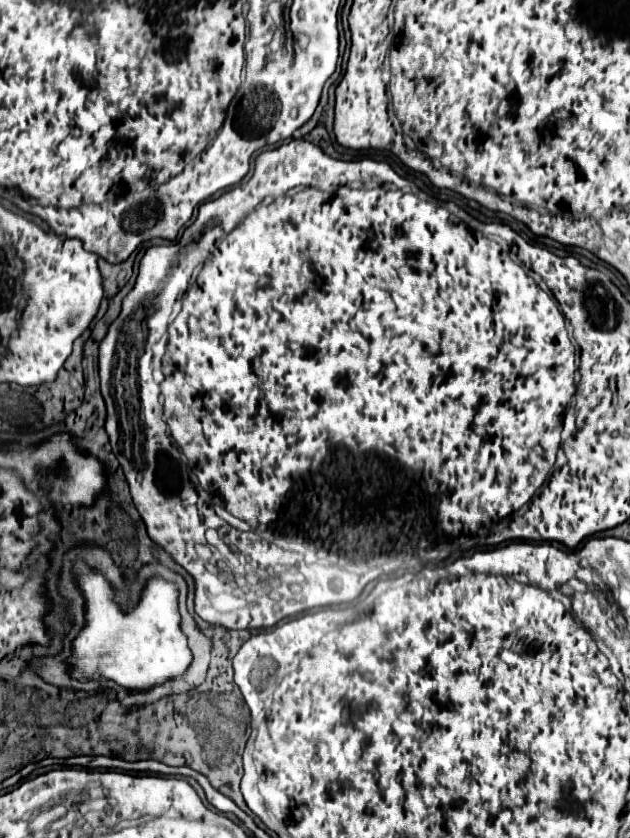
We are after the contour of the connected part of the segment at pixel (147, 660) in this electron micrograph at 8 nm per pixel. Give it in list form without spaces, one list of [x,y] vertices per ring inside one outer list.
[[[76,562],[73,570],[85,597],[86,622],[74,639],[72,655],[67,660],[69,665],[75,666],[71,671],[73,678],[87,680],[89,676],[103,676],[135,692],[163,684],[167,678],[187,670],[191,664],[191,652],[187,648],[187,638],[179,630],[173,584],[160,577],[150,578],[135,610],[123,614],[113,601],[114,590],[106,578],[93,576],[85,562]]]

